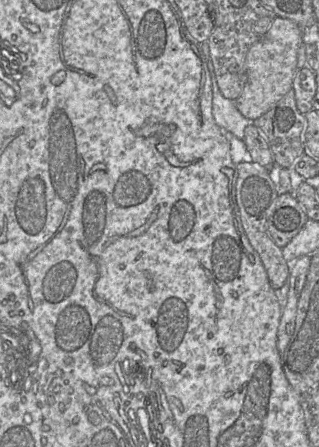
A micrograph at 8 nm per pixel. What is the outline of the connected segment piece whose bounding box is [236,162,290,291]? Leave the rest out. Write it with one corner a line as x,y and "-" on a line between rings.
253,162
237,164
236,201
245,235
264,268
270,287
276,291
287,282
290,269
282,249
273,242
266,229
267,211
280,193
268,169

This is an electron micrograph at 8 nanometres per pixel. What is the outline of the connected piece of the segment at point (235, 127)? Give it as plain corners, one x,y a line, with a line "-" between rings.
212,68
211,80
212,113
215,123
222,131
231,135
231,137
243,140
245,129
251,122
240,113
235,105
235,101
226,99
221,94

